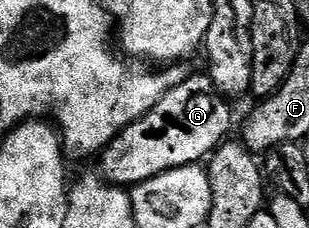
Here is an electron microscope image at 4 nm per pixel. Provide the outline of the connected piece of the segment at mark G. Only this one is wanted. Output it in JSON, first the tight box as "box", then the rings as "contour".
{"box":[99,73,232,188],"contour":[[[189,73],[177,86],[170,88],[150,112],[130,124],[99,155],[99,173],[105,182],[131,188],[141,186],[162,172],[203,163],[232,130],[229,99],[218,92],[207,73]]]}

